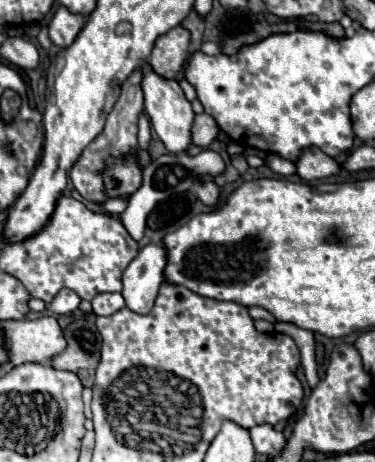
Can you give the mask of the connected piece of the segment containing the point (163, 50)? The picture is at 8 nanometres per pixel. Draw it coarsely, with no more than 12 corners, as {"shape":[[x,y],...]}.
{"shape":[[189,32],[163,34],[149,56],[155,74],[173,80],[183,68]]}

